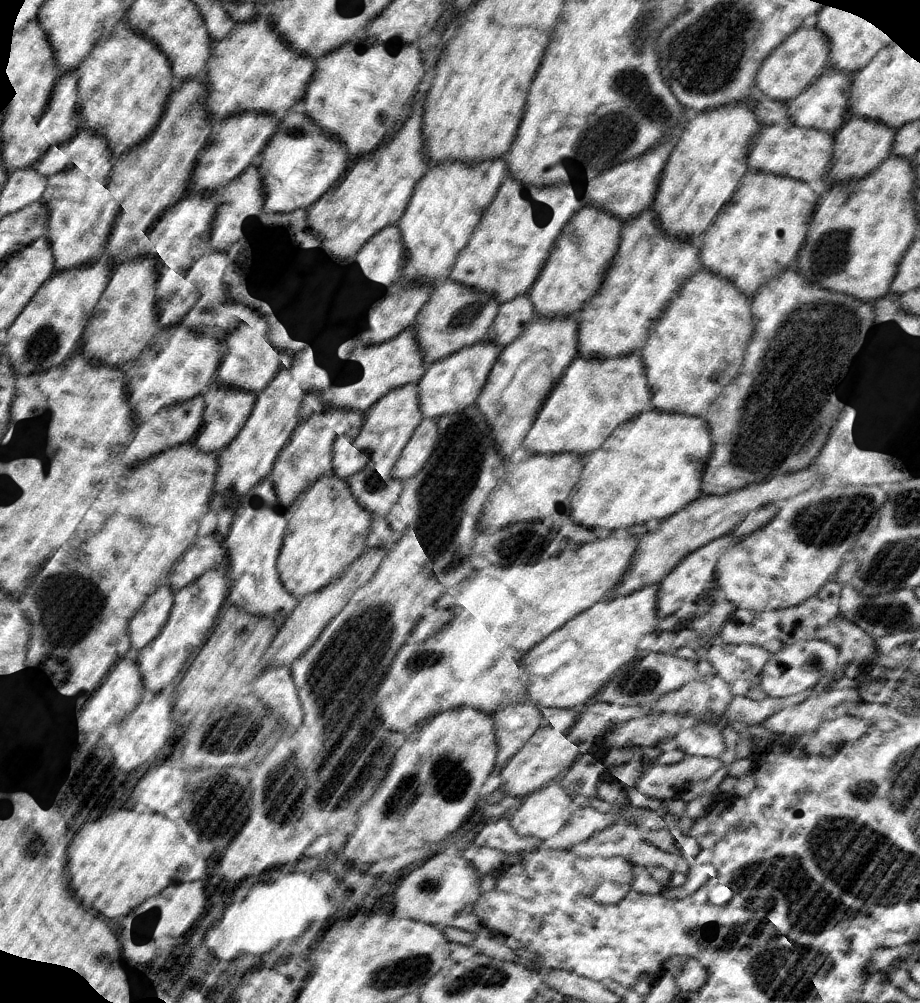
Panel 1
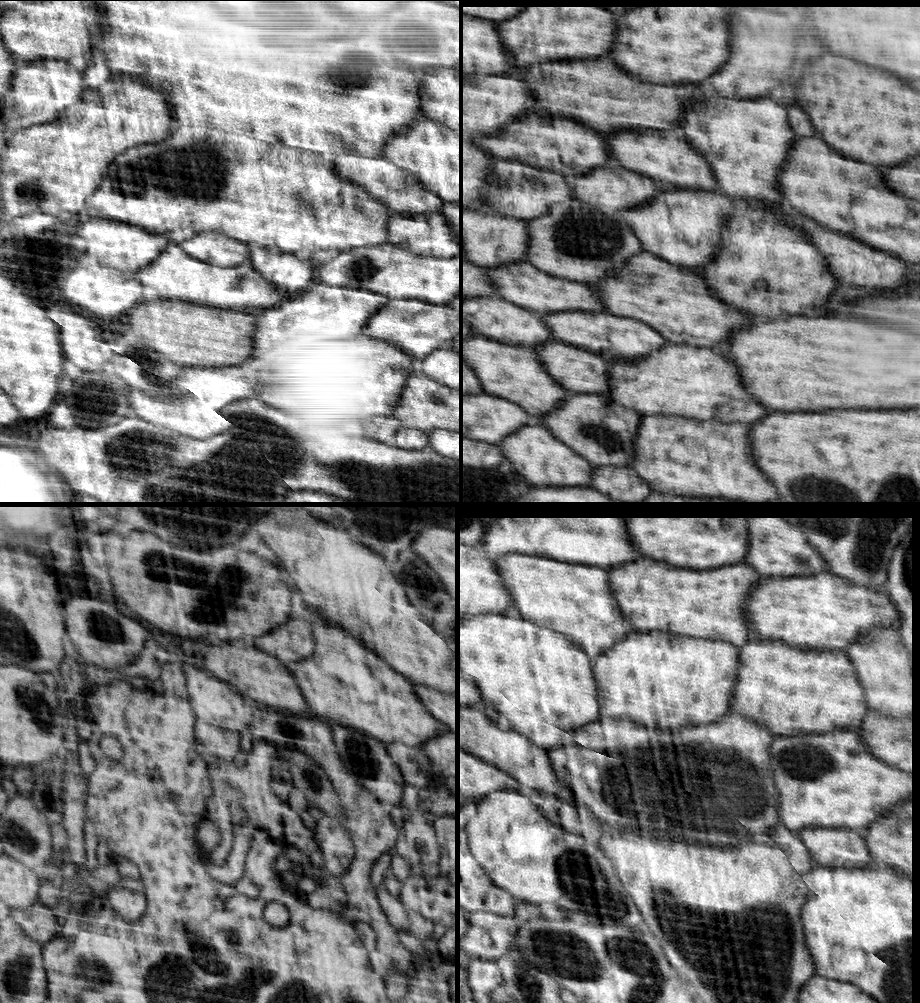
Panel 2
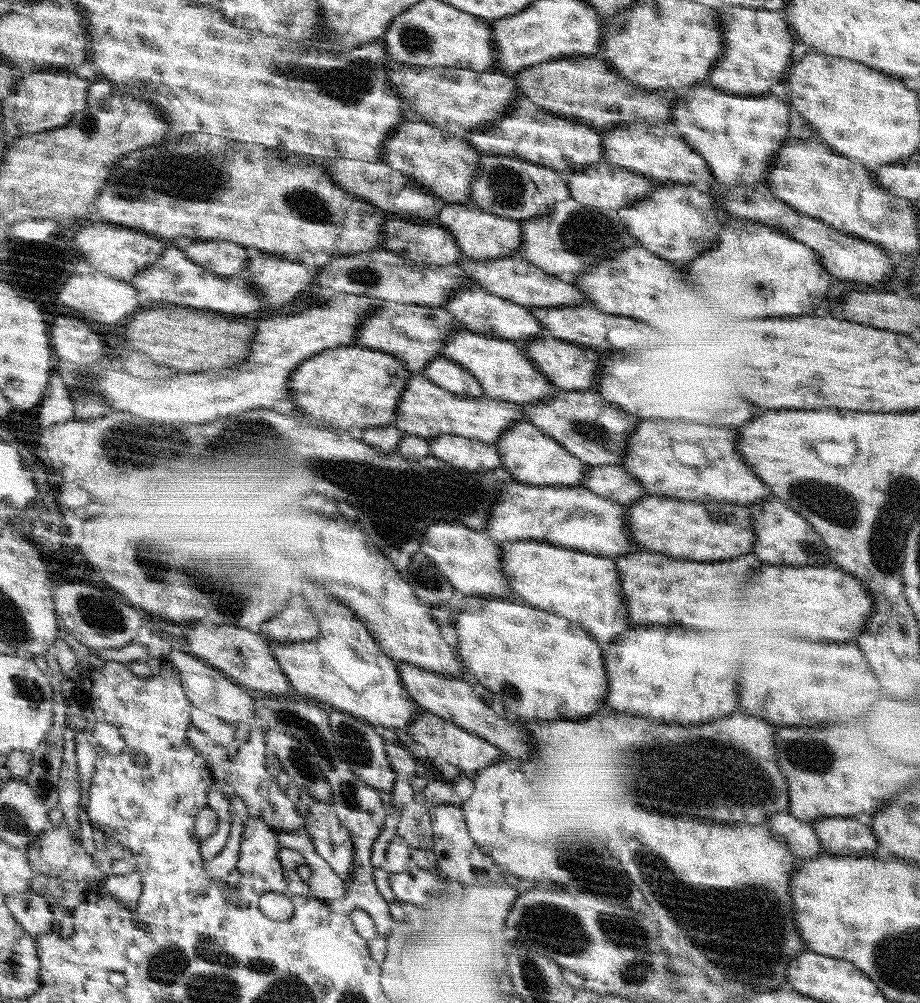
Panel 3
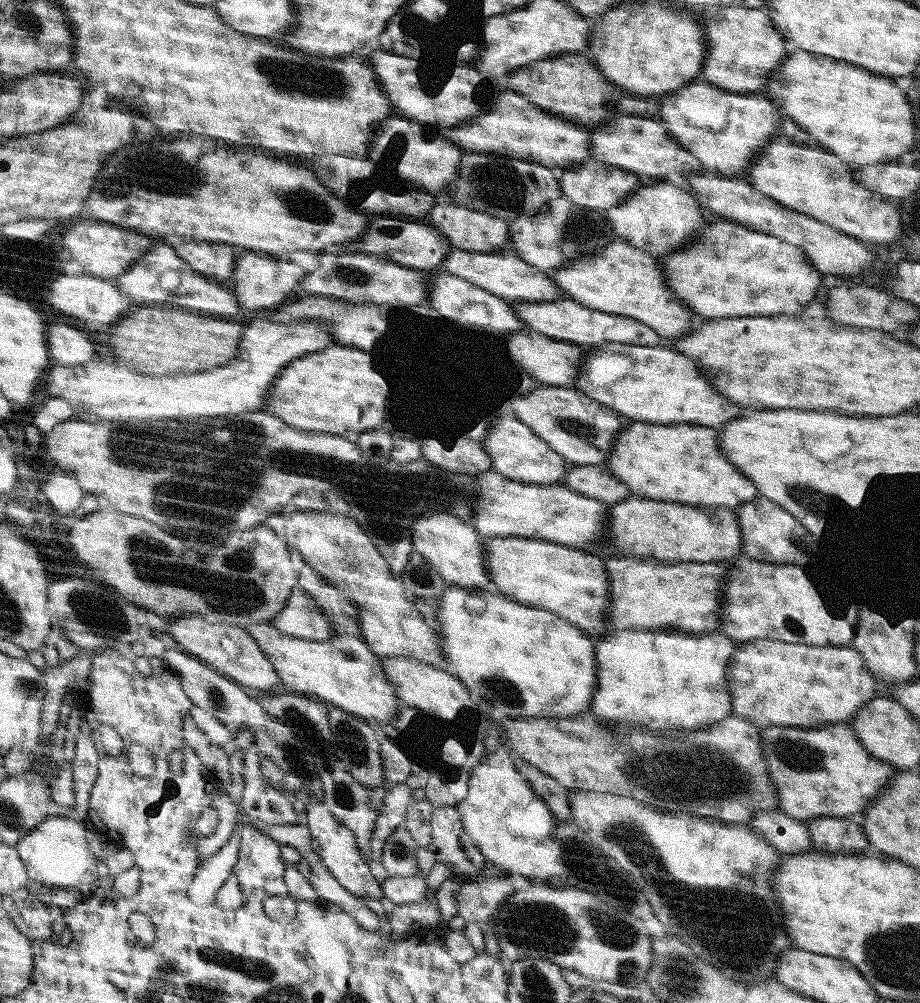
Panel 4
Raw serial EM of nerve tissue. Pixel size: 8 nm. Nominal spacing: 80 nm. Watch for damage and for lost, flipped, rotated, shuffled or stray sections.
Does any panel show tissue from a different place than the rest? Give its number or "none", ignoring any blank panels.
none

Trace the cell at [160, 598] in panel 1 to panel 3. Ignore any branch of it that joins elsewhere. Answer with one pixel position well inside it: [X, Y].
[225, 258]

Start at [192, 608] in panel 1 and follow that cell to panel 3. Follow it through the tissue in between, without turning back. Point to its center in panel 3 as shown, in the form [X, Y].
[174, 278]

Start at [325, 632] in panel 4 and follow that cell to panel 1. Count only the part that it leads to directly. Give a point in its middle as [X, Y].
[495, 615]

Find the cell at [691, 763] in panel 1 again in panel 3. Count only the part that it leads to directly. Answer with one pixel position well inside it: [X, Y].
[246, 772]

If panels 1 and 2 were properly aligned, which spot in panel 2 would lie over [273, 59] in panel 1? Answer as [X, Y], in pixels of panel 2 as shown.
[777, 163]

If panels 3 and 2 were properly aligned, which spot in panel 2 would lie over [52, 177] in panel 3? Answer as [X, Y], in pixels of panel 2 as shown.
[41, 171]

